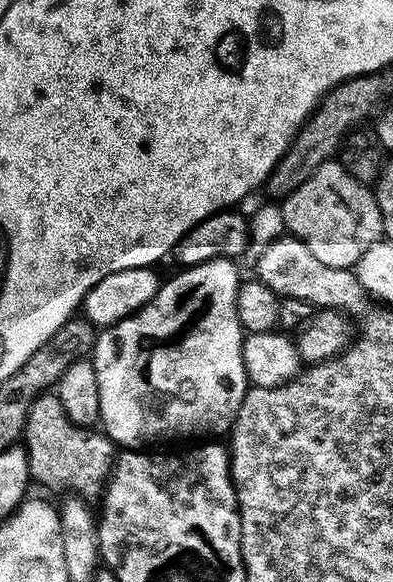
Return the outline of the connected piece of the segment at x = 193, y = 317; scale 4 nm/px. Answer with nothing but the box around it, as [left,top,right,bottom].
[93,257,249,447]

